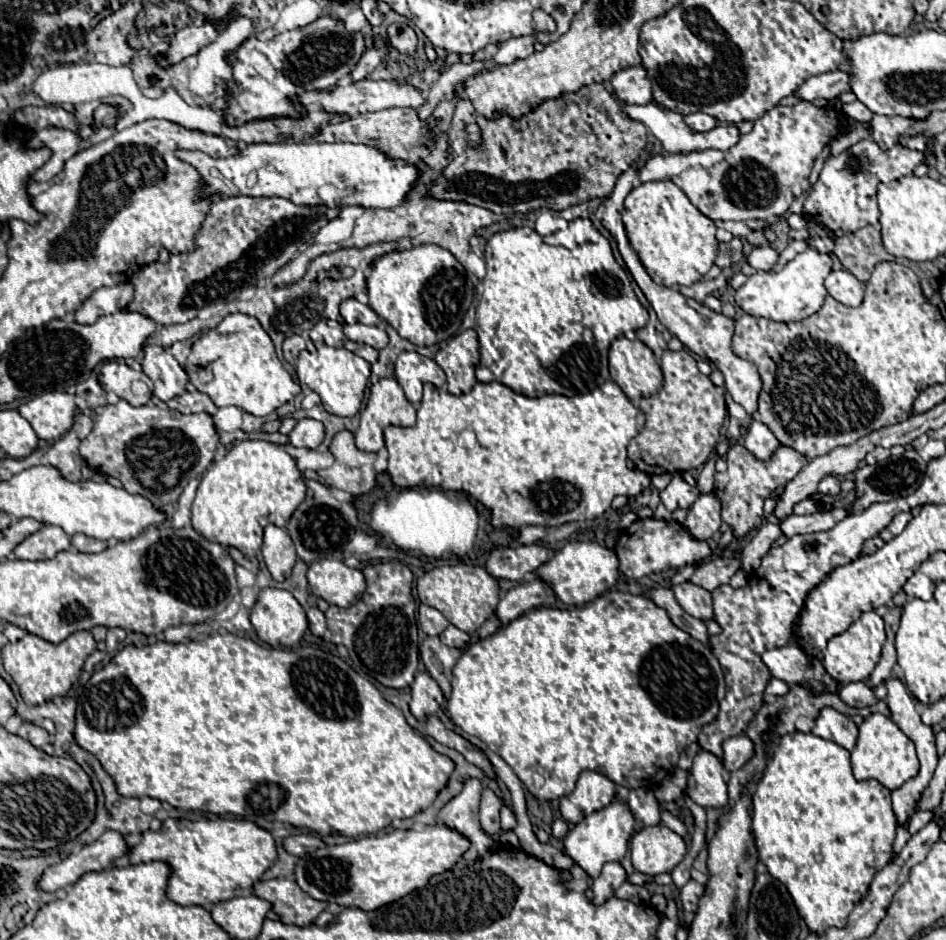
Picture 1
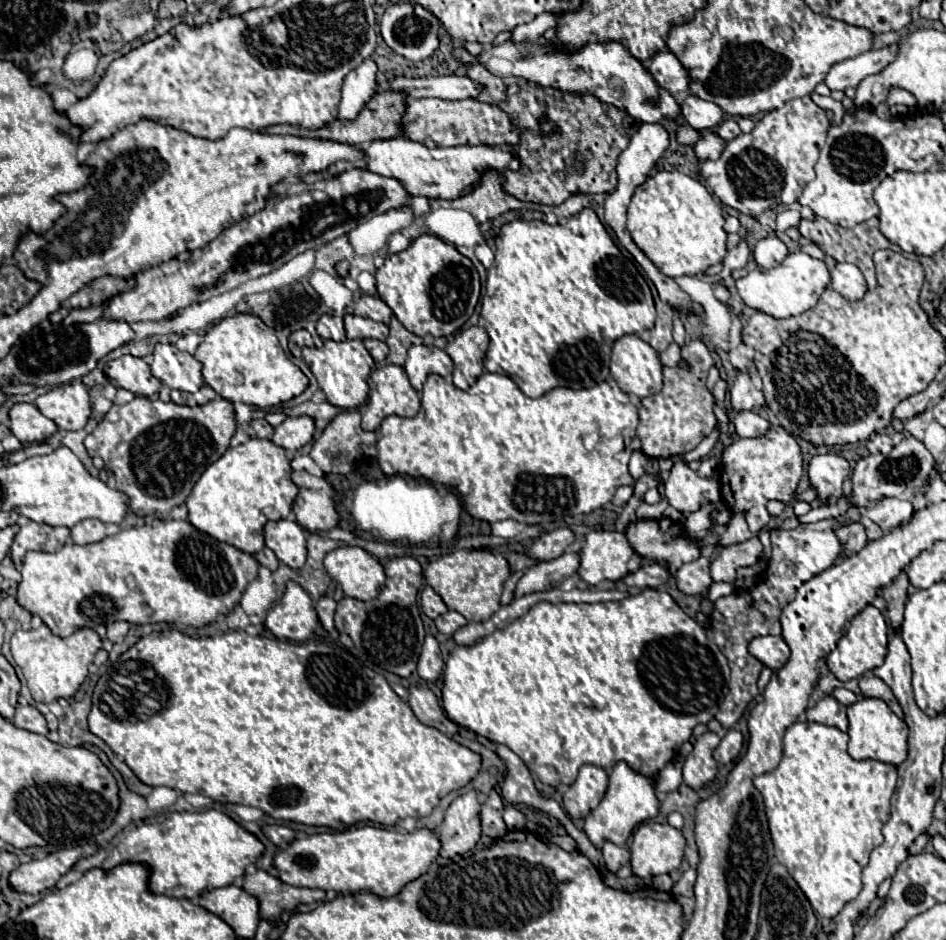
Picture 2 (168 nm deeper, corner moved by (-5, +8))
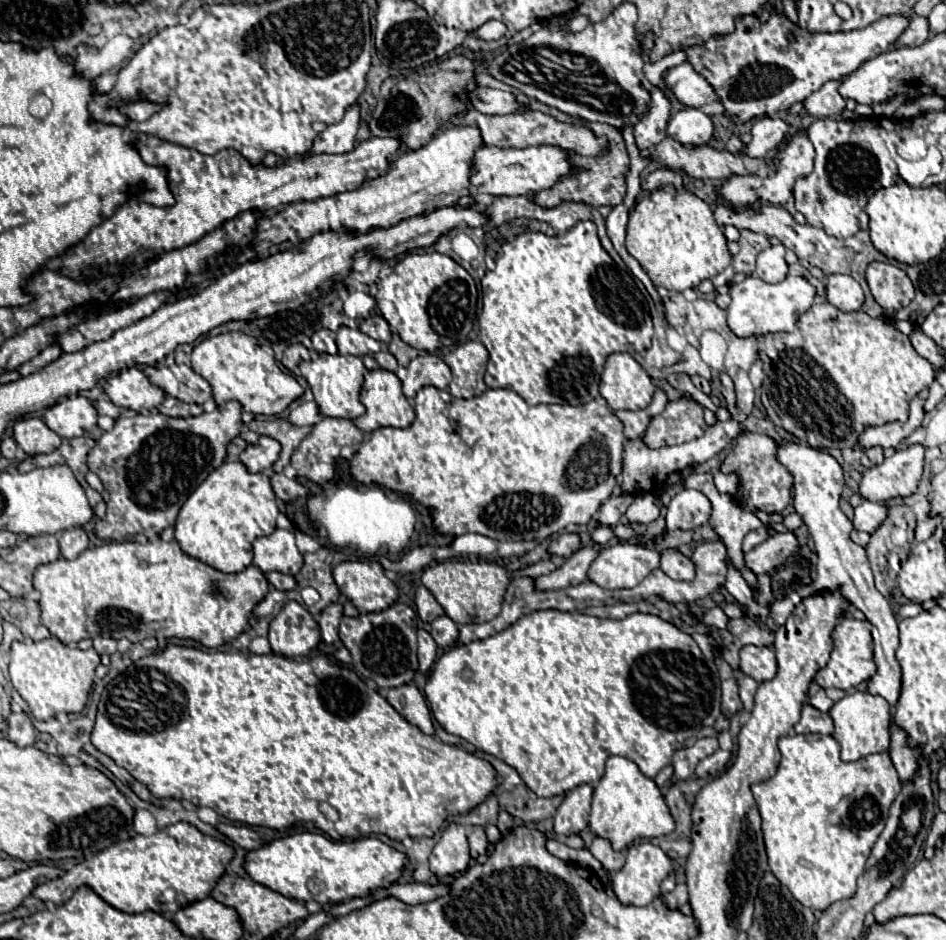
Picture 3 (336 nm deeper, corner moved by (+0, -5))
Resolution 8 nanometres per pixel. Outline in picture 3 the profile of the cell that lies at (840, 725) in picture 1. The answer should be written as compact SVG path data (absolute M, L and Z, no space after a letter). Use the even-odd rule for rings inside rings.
M804 705L802 719L794 727L796 733L818 733L818 735L832 735L834 723L828 713L814 709L812 705Z

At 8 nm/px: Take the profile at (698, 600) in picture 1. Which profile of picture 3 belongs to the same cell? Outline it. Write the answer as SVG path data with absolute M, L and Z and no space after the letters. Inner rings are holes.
M668 549L668 551L662 551L662 561L660 561L660 569L676 579L676 581L692 581L696 577L696 569L694 569L694 563L684 557L680 551L676 549Z

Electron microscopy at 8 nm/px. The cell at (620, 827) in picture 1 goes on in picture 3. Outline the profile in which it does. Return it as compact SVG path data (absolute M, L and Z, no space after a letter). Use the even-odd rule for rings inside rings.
M610 757L606 761L606 773L594 787L590 831L596 837L608 839L614 851L622 851L636 839L662 837L674 831L674 819L664 803L664 797L656 783L640 773L640 769L626 757Z

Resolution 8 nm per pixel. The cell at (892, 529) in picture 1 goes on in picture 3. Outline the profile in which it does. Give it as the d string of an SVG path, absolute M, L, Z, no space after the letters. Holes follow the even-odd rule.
M864 501L862 505L858 505L854 509L854 529L856 531L866 531L866 533L874 533L884 519L888 517L888 507L880 505L880 503L868 503Z

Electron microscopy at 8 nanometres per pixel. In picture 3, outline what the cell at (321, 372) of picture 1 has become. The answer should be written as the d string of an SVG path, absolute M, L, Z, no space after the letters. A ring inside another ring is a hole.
M320 353L316 361L302 361L300 371L302 377L308 381L322 415L356 419L366 411L364 405L360 403L360 387L364 383L364 365L360 357Z

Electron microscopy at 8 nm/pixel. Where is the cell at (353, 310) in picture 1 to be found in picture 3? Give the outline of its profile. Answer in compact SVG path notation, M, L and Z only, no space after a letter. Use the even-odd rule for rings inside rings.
M378 313L366 317L360 323L360 331L366 333L366 335L370 335L370 337L374 337L374 339L378 339L378 341L382 341L382 343L390 343L390 337L392 337L386 319L382 315L378 315Z

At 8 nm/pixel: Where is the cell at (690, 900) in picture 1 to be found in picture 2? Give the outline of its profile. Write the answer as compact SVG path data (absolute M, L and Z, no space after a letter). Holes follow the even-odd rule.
M689 868L681 874L681 878L675 882L673 886L673 894L675 896L687 896L693 898L693 884L695 884L695 870Z

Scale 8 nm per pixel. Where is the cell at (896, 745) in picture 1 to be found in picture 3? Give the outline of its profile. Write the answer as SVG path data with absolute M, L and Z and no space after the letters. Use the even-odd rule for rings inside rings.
M850 691L834 703L830 717L836 727L834 739L842 747L842 761L858 761L872 753L884 753L890 749L890 705L886 699L862 691Z

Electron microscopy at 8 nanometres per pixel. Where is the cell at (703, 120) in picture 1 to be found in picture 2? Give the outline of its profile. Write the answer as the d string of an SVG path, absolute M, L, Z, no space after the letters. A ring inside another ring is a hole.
M693 94L685 98L685 102L681 104L681 112L683 112L683 120L687 120L687 124L691 124L691 128L699 132L713 130L723 120L723 110L717 104L699 100L699 96L693 96Z

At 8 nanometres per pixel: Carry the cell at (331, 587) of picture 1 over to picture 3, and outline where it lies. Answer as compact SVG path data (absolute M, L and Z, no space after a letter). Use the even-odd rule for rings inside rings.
M344 561L334 567L332 577L342 595L360 611L384 611L398 599L396 585L382 573L376 561Z

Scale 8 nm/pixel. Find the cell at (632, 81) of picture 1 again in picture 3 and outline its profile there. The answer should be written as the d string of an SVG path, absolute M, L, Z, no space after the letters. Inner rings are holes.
M682 63L680 71L678 67L668 69L664 75L664 85L674 93L674 97L686 105L686 107L700 107L704 103L714 103L718 97L714 97L714 89L694 73L692 65Z

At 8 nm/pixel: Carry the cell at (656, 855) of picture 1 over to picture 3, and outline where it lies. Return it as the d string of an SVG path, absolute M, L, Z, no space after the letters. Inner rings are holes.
M636 841L628 847L624 867L618 873L612 873L610 879L612 879L612 889L620 903L648 905L652 899L656 899L660 895L660 883L672 873L674 873L672 861L666 855L666 851L662 851L658 845L654 845L650 841Z

